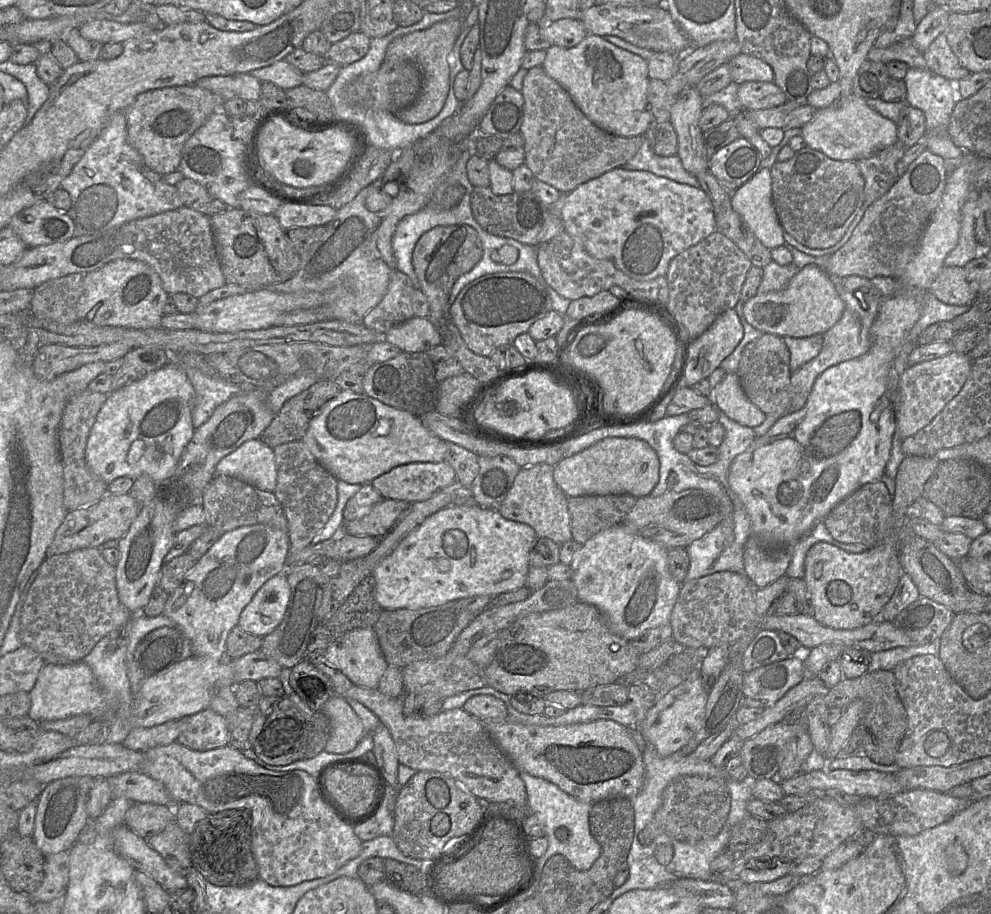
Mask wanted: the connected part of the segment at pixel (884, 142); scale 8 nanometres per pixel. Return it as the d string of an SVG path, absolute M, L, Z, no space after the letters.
M851 94L840 106L818 109L814 117L801 128L806 146L822 152L827 157L857 162L895 144L896 124L870 108L866 99Z

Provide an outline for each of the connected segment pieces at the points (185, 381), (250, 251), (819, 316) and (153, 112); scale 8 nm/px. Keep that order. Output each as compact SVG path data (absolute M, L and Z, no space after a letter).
M172 362L110 393L87 440L89 468L108 485L122 476L134 480L140 475L148 475L156 484L169 481L193 437L195 404L196 392L185 371Z
M228 208L210 218L222 273L227 284L271 285L292 278L300 266L300 255L294 250L286 230L282 228L275 215L263 215L245 211L241 208Z
M810 264L799 270L784 289L749 299L743 305L743 314L752 327L764 334L805 338L815 334L823 335L840 320L844 309L845 303L827 272Z
M195 84L149 90L139 94L123 112L127 120L128 143L140 154L145 165L161 176L178 170L185 142L201 127L208 117L222 108L223 101L217 94Z

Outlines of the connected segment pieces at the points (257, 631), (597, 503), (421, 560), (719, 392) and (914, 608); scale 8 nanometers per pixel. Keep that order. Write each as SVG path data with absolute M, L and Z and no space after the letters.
M285 573L265 582L242 610L237 626L246 633L263 638L282 621L290 599Z
M629 494L568 497L572 540L583 545L597 533L621 524L636 500Z
M450 505L427 517L373 570L374 597L383 610L418 610L474 596L490 596L526 585L530 551L538 536L521 522L504 518L496 509L479 505Z
M736 372L726 373L722 381L712 389L711 399L719 413L724 413L739 424L751 428L761 425L766 419L766 414L755 406L745 395Z
M919 597L902 610L892 622L909 637L912 646L917 646L940 639L955 615L942 604Z

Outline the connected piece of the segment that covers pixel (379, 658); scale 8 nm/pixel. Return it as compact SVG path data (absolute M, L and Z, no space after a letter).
M372 628L353 629L333 639L318 658L320 668L331 668L357 687L377 689L388 663Z

